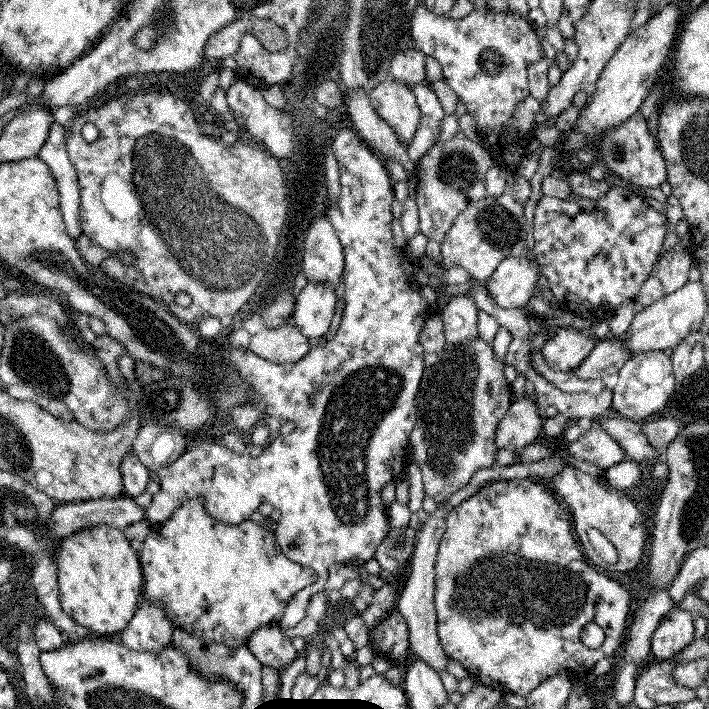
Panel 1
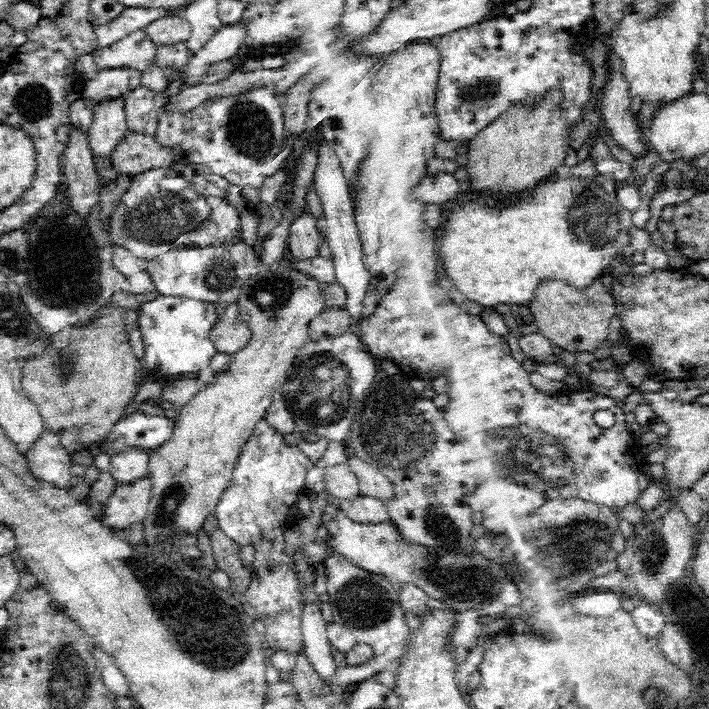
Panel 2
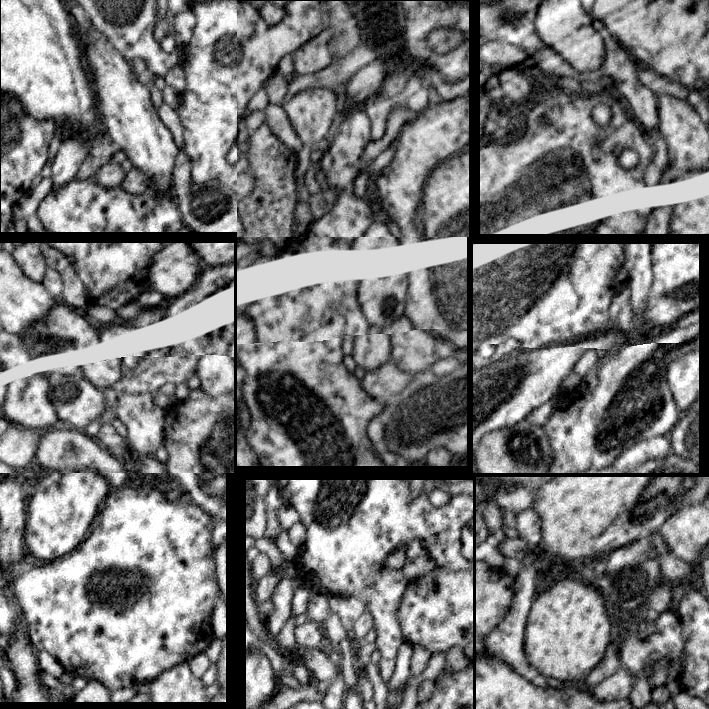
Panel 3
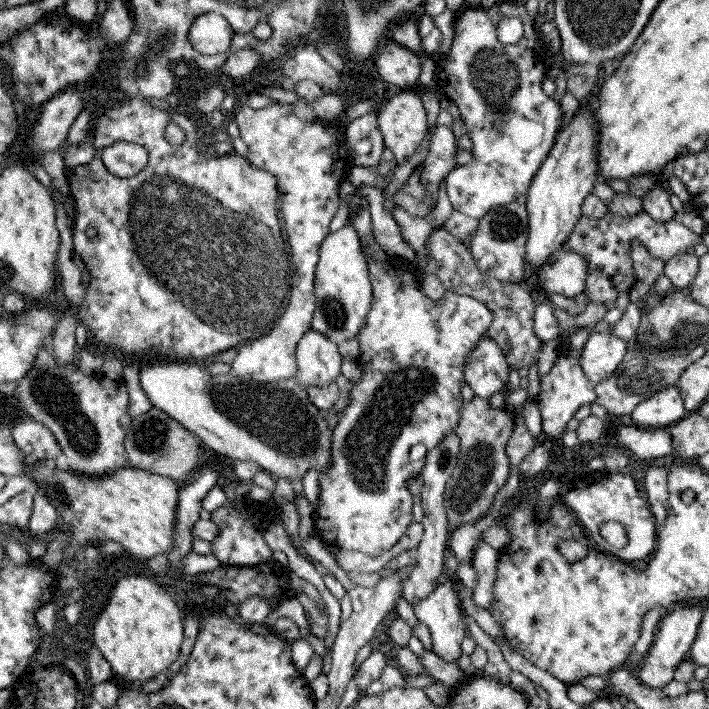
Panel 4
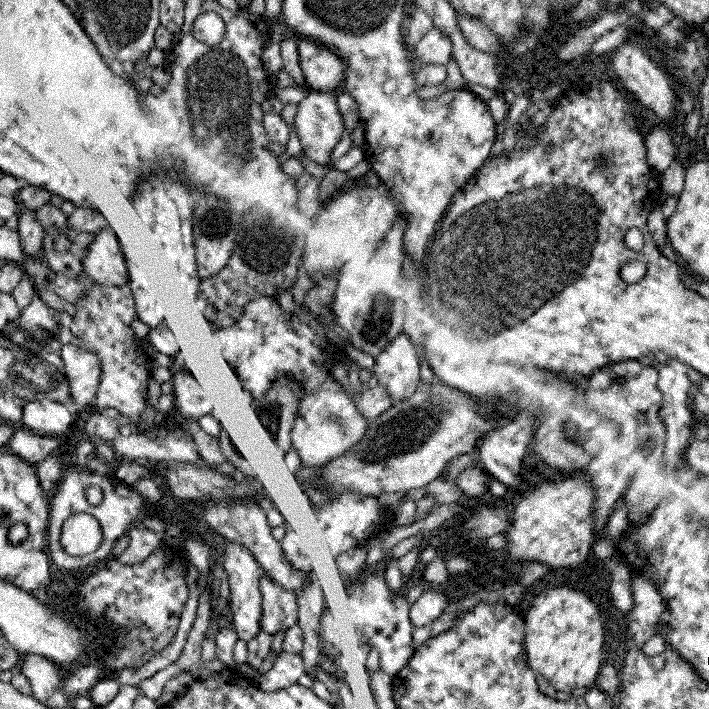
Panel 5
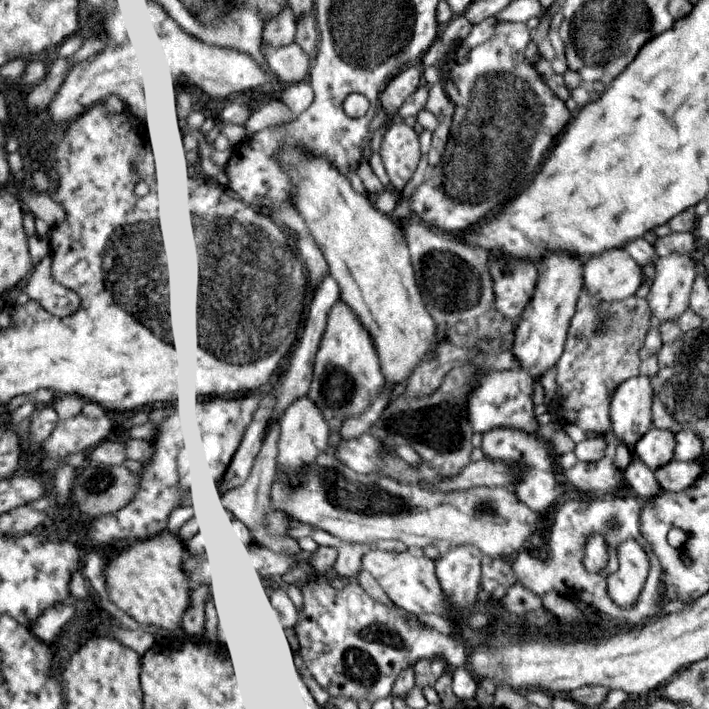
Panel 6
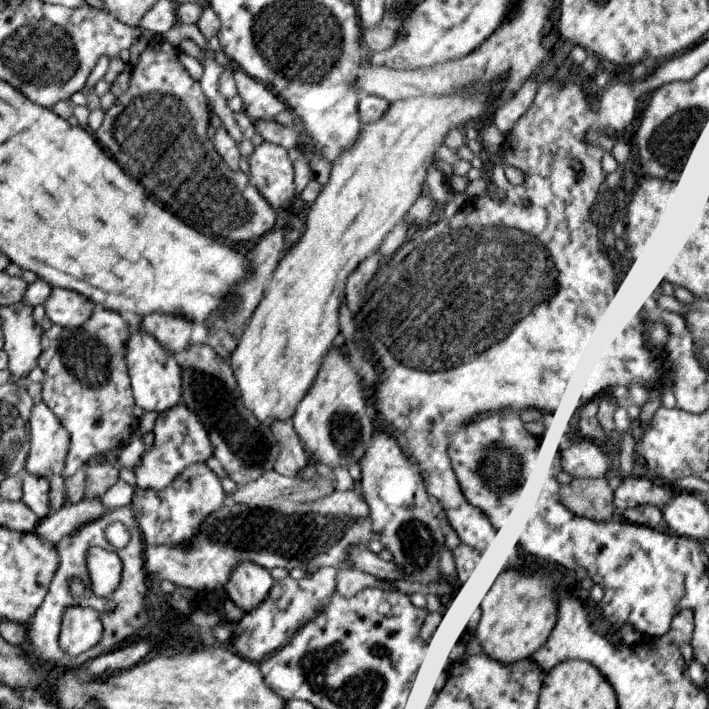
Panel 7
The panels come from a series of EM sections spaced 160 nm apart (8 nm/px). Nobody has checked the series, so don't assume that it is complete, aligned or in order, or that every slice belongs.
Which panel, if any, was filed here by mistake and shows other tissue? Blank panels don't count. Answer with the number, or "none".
2

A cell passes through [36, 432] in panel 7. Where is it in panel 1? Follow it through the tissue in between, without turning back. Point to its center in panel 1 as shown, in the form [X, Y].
[565, 349]

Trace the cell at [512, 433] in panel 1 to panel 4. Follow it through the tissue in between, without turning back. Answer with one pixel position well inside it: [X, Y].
[564, 389]

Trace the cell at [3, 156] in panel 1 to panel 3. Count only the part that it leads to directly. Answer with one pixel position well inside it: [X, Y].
[688, 145]

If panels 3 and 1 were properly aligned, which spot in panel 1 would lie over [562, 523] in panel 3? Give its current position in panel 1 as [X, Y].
[113, 484]

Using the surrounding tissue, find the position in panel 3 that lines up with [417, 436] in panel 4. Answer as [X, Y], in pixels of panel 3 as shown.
[276, 444]

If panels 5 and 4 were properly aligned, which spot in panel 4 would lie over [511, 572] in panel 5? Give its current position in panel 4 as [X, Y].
[200, 580]

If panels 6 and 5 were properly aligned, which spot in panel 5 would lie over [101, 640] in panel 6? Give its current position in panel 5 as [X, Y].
[566, 599]

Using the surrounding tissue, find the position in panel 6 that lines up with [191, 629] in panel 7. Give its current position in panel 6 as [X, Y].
[521, 600]

